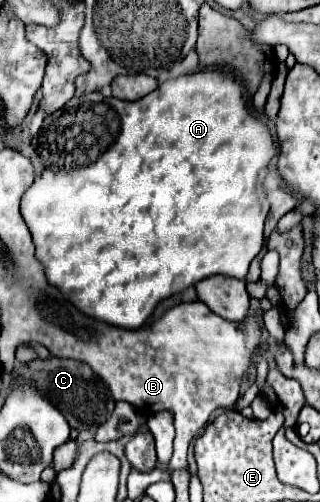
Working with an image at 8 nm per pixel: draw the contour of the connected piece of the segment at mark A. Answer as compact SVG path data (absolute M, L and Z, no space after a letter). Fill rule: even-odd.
M204 70L188 76L178 76L176 80L168 80L162 86L158 86L154 92L144 96L142 100L130 102L130 106L127 101L100 96L100 92L90 92L72 98L62 110L52 112L40 128L36 154L30 158L36 172L36 180L26 190L20 206L20 212L30 228L36 246L36 258L44 266L50 286L62 290L62 294L82 314L94 320L118 328L138 330L154 312L160 300L170 298L208 276L228 274L244 280L250 262L258 256L264 242L262 232L264 232L264 220L268 216L270 204L266 200L262 184L266 178L268 162L272 160L274 152L276 150L268 126L262 120L254 118L246 108L242 84L230 76L222 76L218 70Z

